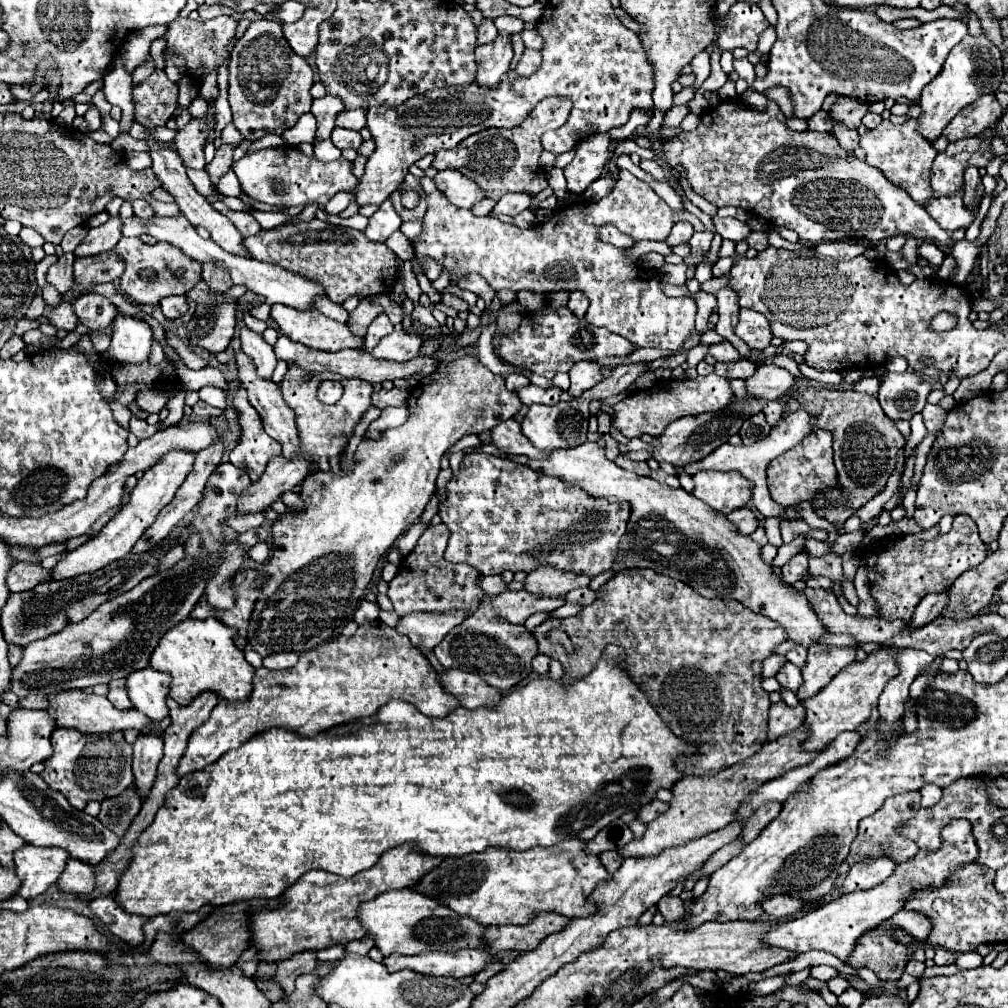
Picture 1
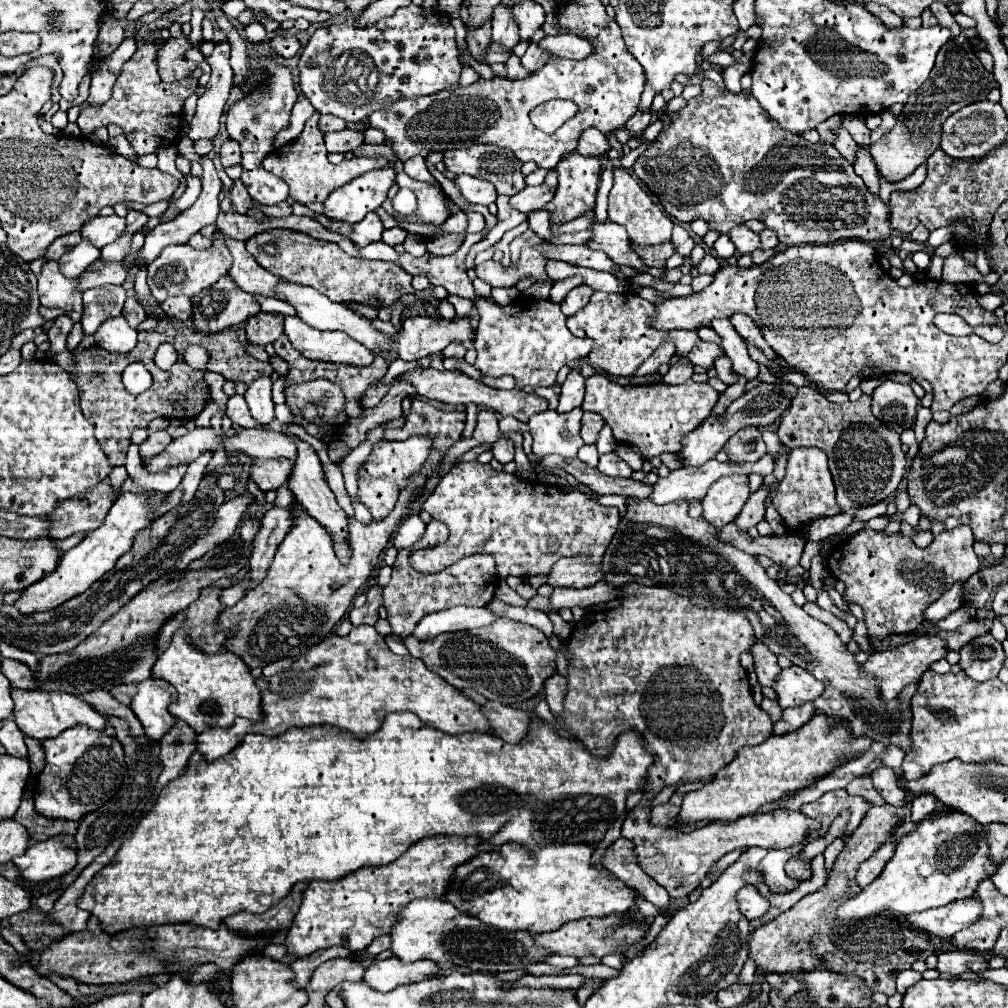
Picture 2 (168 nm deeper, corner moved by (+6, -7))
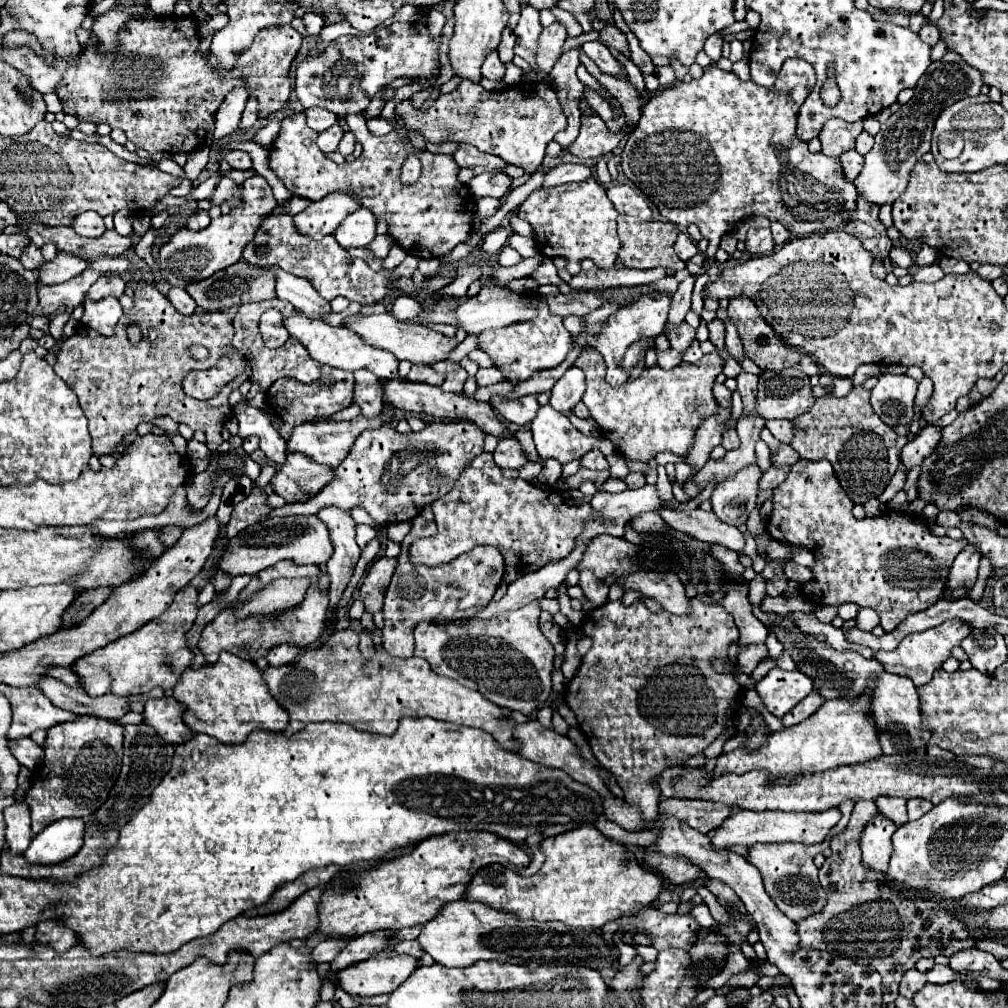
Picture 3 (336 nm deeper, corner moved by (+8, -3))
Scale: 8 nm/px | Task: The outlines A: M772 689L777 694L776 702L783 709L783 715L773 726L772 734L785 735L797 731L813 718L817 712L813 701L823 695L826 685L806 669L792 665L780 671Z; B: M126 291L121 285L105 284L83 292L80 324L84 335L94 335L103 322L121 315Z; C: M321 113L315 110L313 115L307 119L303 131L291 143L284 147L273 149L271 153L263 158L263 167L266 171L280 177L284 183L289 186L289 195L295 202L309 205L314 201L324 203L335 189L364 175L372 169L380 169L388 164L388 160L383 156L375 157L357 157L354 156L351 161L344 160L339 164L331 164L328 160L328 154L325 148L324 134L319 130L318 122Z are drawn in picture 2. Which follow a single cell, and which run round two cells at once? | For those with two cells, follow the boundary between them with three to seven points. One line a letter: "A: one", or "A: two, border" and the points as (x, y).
A: two, border (812, 702), (805, 702), (783, 709)
B: one
C: one

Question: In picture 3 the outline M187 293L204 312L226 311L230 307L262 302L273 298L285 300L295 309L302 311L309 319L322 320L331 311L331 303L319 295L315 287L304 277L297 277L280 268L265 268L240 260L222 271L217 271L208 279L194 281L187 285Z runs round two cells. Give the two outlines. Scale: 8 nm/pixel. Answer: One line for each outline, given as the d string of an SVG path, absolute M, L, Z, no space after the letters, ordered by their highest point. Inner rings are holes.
M240 260L222 271L217 271L208 279L194 281L184 289L204 312L226 311L234 305L240 306L277 298L276 279L274 267L258 267Z
M274 268L274 271L277 277L277 298L291 303L309 319L322 320L332 312L331 303L319 295L308 279L297 277L280 268Z

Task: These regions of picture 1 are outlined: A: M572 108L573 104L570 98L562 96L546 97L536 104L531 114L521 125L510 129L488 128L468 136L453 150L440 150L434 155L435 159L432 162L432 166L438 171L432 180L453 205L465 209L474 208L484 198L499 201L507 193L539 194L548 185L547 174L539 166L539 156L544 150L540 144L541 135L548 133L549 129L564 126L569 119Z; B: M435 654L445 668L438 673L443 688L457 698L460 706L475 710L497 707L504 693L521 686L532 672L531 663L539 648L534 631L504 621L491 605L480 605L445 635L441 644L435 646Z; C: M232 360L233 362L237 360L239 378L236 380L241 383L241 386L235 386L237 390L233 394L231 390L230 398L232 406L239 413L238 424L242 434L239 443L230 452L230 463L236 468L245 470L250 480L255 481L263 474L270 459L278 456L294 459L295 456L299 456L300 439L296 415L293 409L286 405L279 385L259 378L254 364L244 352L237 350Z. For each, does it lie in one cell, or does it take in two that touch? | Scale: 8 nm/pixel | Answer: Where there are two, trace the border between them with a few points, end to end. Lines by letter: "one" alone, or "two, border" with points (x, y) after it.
A: two, border (438, 171), (445, 168), (458, 169), (466, 177), (472, 179), (483, 190), (486, 197)
B: two, border (445, 669), (455, 667), (464, 671), (475, 672), (488, 684), (499, 688), (503, 693)
C: two, border (241, 386), (246, 391), (248, 402), (260, 417), (262, 428), (281, 446), (282, 455)

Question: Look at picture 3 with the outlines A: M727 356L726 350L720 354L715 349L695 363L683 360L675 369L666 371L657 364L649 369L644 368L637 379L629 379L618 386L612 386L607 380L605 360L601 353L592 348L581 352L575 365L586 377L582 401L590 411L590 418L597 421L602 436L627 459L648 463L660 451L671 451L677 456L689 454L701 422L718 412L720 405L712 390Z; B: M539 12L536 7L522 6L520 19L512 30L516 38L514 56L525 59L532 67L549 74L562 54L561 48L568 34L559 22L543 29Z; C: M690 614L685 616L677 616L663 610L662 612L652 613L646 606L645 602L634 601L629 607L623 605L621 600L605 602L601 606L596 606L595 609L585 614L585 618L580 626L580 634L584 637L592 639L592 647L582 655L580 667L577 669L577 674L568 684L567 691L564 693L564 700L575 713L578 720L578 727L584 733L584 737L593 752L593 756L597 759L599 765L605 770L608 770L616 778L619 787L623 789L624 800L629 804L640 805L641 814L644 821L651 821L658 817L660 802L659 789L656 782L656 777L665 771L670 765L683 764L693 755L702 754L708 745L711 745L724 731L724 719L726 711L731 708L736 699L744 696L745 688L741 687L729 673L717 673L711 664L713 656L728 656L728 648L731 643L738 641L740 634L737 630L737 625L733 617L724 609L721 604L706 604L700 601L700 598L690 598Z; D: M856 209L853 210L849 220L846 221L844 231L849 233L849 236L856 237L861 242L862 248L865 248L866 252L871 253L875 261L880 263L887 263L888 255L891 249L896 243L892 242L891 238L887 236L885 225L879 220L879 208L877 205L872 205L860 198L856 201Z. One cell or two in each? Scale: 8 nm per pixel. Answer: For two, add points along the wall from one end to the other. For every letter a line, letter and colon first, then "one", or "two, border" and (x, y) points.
A: one
B: two, border (542, 28), (537, 39), (535, 66)
C: one
D: one

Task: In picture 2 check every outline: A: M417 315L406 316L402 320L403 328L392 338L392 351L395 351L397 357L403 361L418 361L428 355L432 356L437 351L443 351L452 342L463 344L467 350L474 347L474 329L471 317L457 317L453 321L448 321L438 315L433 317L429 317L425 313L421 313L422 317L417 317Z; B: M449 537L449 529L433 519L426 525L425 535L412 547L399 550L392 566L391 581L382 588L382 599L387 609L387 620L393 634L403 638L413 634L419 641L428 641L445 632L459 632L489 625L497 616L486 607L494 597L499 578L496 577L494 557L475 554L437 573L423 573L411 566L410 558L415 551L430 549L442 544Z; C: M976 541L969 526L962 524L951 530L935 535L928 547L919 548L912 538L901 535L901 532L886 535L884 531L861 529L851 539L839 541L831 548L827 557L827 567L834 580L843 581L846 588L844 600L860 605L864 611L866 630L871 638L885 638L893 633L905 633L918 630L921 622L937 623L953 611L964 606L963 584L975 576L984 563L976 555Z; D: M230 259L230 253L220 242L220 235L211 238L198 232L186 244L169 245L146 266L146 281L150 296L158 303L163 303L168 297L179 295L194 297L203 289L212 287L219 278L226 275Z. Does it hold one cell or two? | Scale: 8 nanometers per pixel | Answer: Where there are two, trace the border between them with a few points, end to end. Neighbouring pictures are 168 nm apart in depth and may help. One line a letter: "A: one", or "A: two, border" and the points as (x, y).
A: one
B: two, border (485, 607), (456, 605), (436, 610), (426, 614), (411, 630), (412, 633)
C: two, border (961, 583), (954, 583), (933, 600), (922, 611), (921, 618), (923, 621)
D: two, border (212, 238), (211, 245), (207, 249), (195, 249), (187, 244)

